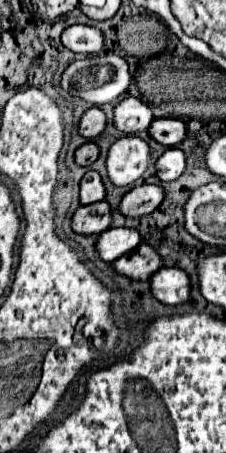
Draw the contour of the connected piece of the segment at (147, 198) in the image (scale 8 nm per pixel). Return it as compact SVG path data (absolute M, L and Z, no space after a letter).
M142 184L132 188L128 194L124 194L122 202L120 202L120 212L124 216L144 216L144 214L152 214L164 198L164 190L162 186L156 184Z

